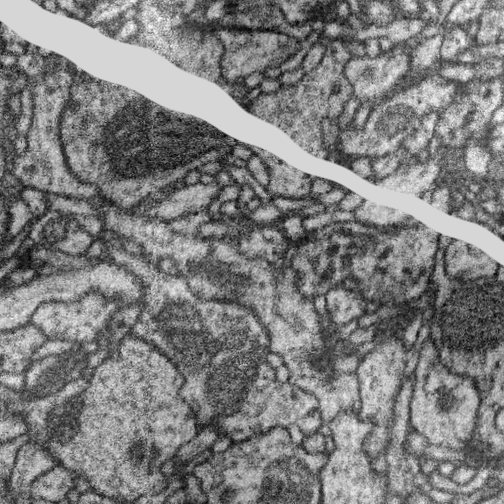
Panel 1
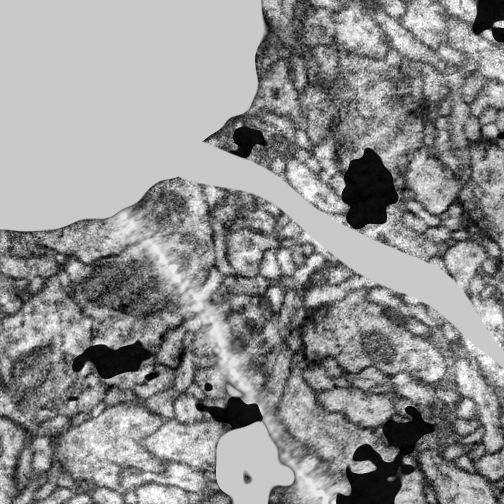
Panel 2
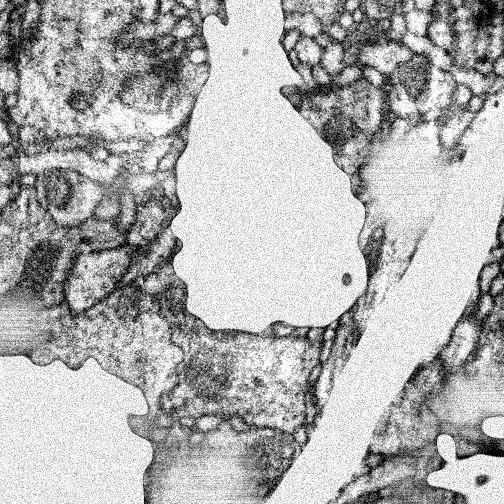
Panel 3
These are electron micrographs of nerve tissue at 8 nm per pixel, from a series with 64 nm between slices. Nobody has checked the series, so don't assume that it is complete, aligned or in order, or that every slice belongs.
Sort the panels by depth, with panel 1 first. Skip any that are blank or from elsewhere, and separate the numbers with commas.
1, 2, 3

